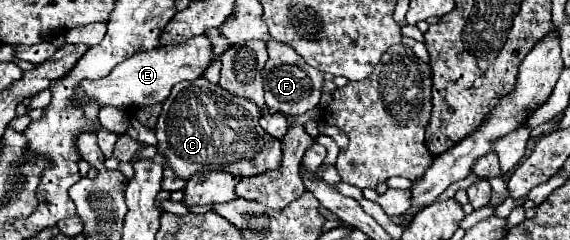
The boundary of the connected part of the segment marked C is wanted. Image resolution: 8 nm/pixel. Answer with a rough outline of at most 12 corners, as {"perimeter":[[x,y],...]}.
{"perimeter":[[209,82],[171,88],[155,126],[175,176],[281,166],[261,108]]}

